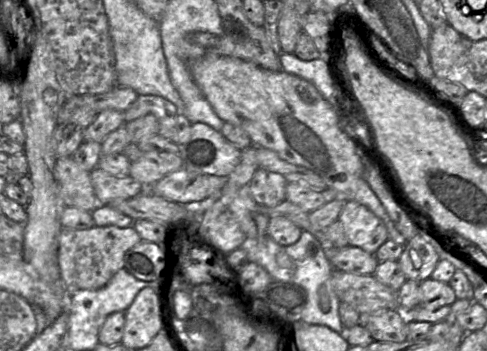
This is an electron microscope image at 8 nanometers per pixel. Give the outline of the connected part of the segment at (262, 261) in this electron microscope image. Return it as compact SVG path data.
M268 234L263 239L246 238L240 246L245 250L250 262L262 266L273 278L273 281L291 282L293 271L285 272L277 263L276 255L282 250Z

